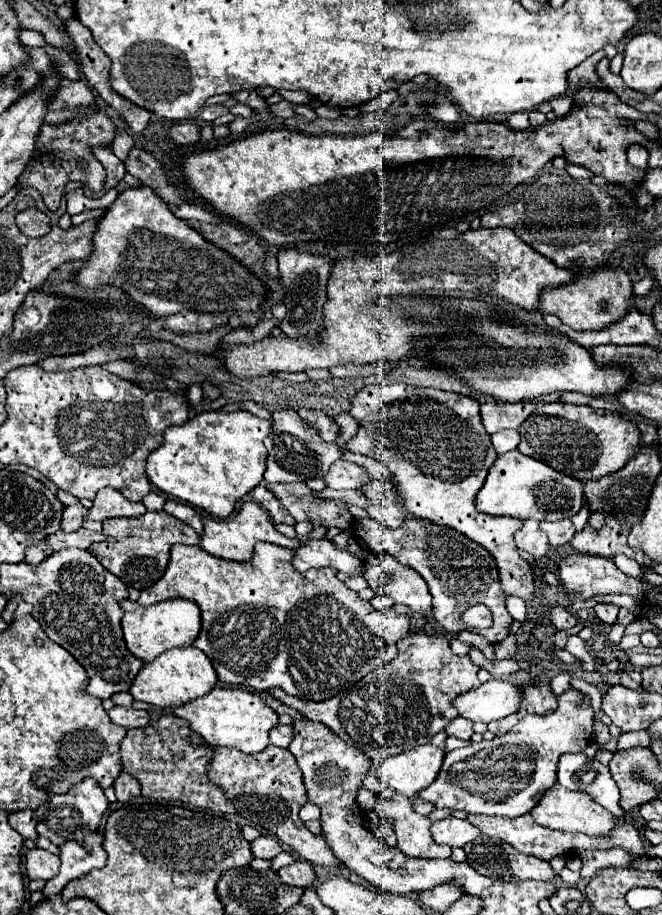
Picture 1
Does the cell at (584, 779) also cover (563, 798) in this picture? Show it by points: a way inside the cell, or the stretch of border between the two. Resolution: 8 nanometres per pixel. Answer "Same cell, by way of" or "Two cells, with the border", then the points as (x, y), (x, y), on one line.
Two cells, with the border (557, 782), (565, 787), (565, 789), (580, 791), (590, 795), (599, 805), (610, 811), (614, 818)

